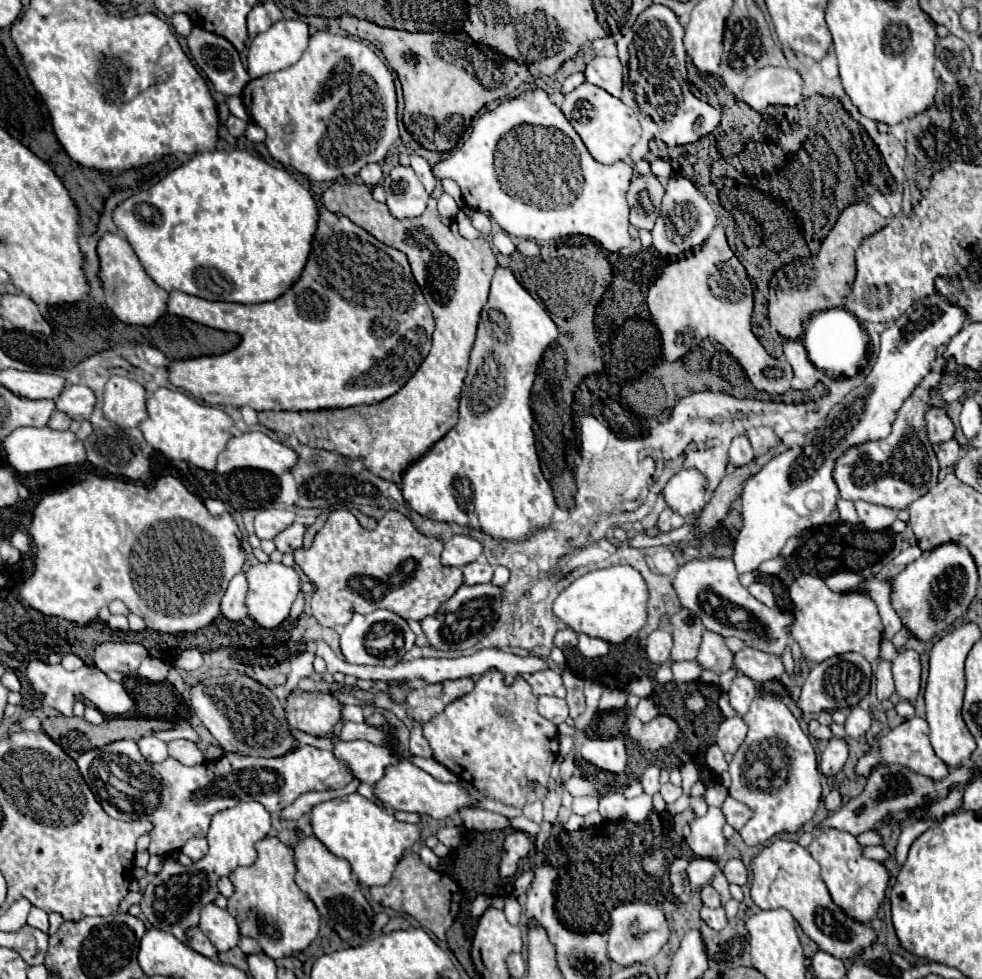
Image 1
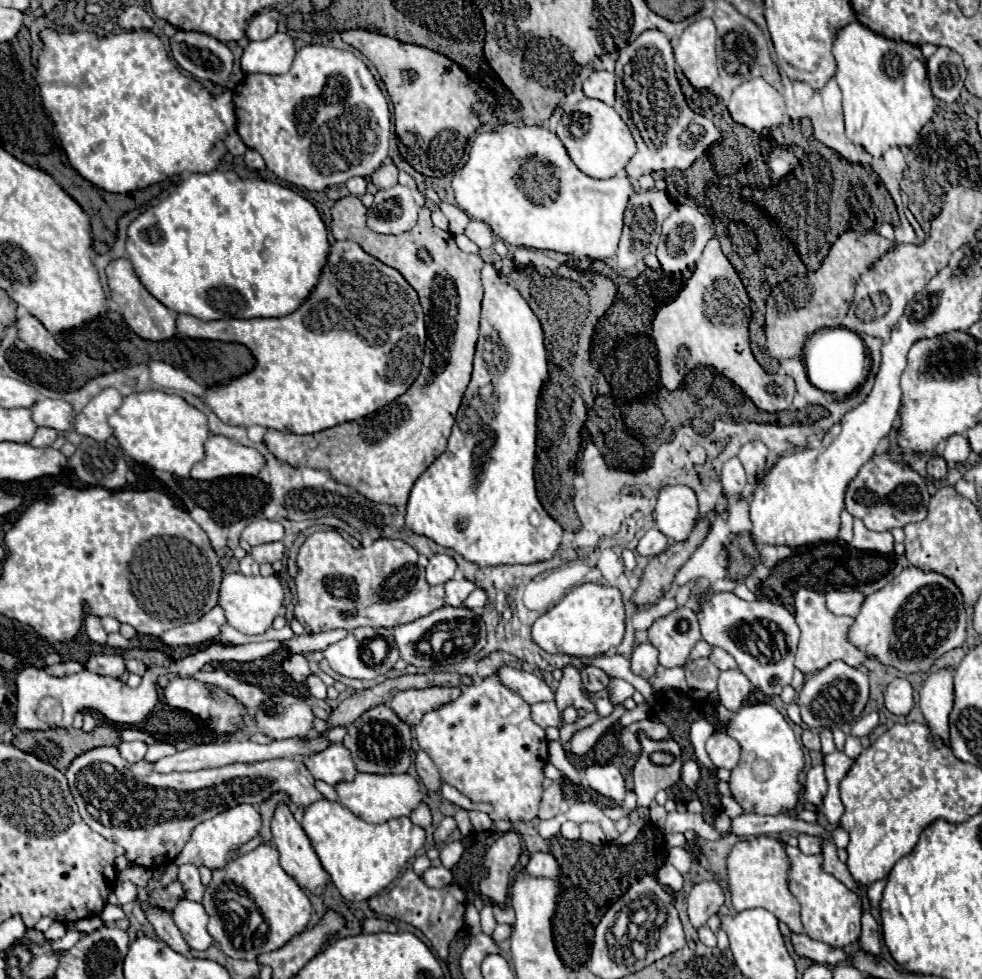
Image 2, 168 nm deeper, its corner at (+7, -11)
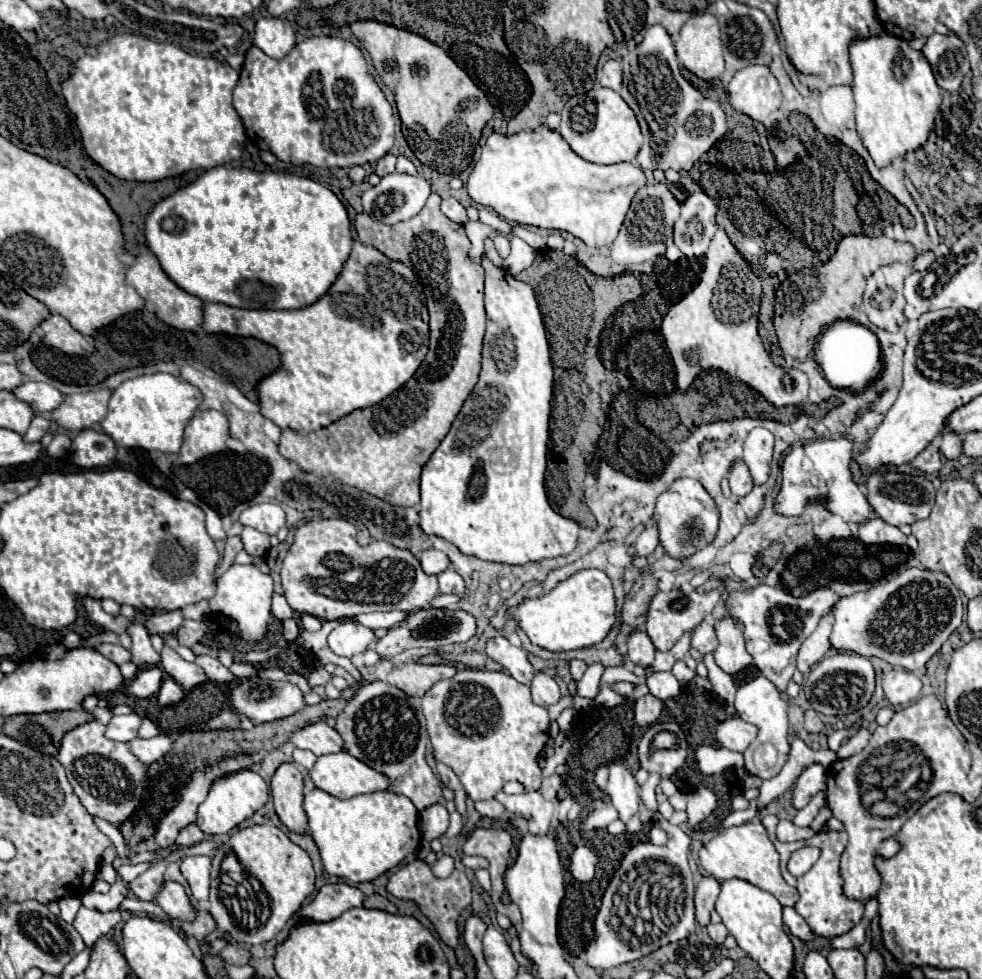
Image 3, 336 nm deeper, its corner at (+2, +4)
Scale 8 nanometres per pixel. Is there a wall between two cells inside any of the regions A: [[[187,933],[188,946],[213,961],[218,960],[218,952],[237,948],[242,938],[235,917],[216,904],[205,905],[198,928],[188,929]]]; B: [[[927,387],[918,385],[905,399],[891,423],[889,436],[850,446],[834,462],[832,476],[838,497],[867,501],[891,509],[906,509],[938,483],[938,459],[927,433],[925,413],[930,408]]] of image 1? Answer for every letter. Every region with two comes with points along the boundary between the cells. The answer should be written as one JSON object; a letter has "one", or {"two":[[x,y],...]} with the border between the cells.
{"A":{"two":[[199,927],[208,939],[218,951]]},"B":"one"}

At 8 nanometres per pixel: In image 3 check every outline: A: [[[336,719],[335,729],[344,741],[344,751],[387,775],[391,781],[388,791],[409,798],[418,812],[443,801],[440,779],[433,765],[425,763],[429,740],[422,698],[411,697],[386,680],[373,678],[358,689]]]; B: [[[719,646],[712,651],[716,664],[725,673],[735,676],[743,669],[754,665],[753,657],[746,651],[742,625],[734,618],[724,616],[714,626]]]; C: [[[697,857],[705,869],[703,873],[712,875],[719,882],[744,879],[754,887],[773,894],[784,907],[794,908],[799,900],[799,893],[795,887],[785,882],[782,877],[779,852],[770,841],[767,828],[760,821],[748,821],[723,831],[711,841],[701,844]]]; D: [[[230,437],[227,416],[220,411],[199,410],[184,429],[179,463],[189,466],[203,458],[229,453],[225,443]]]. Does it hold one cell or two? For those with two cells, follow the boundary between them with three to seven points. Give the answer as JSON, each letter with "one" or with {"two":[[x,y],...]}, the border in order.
{"A":"one","B":"one","C":"one","D":"one"}

